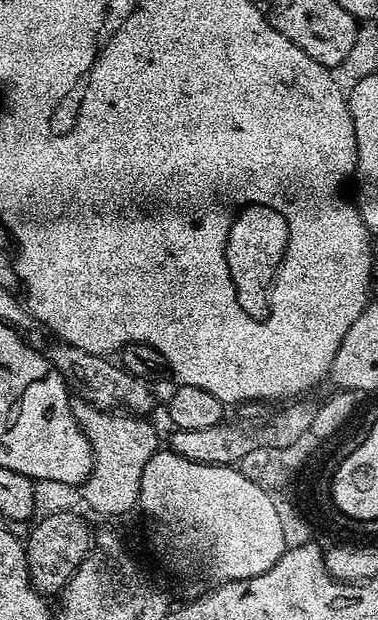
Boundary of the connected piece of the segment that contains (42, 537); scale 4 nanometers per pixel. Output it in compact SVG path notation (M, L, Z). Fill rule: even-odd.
M54 511L40 519L33 524L35 527L31 529L30 536L25 536L26 560L30 580L36 590L42 595L53 597L66 588L76 569L90 554L90 527L74 511Z

